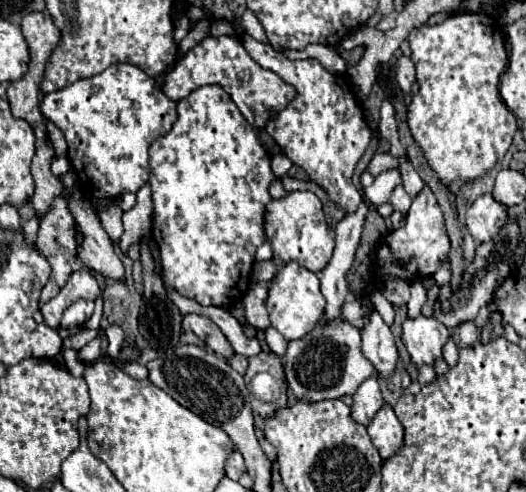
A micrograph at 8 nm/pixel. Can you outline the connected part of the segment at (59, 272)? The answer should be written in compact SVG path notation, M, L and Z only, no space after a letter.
M57 199L43 217L39 227L37 247L41 249L41 253L45 253L45 257L49 257L53 269L49 283L43 287L41 293L41 301L47 303L67 283L69 275L73 273L73 261L77 257L73 217L67 209L65 199Z

